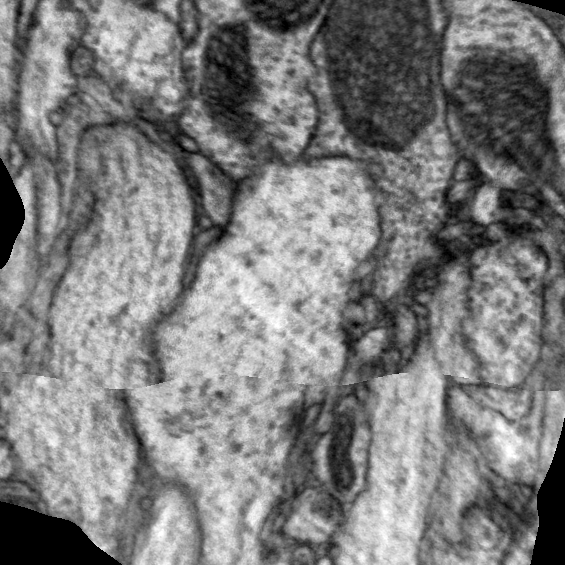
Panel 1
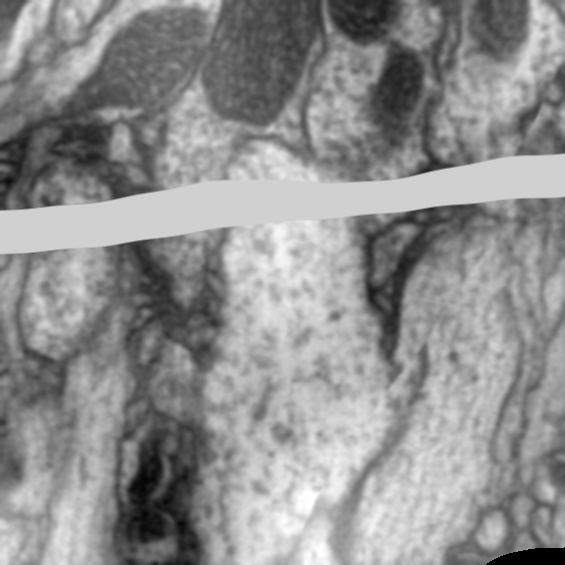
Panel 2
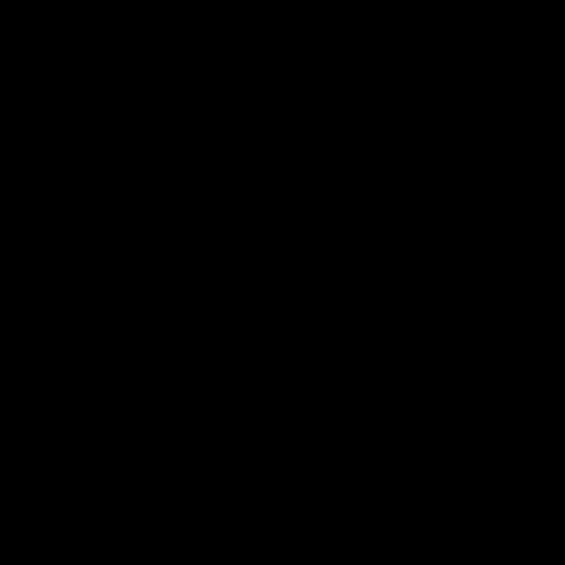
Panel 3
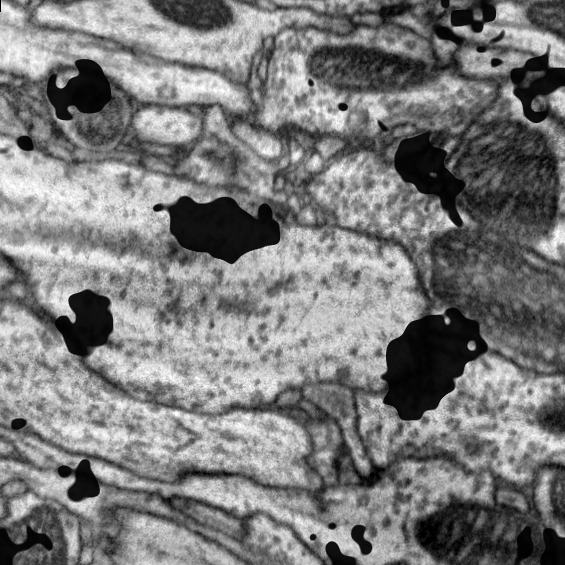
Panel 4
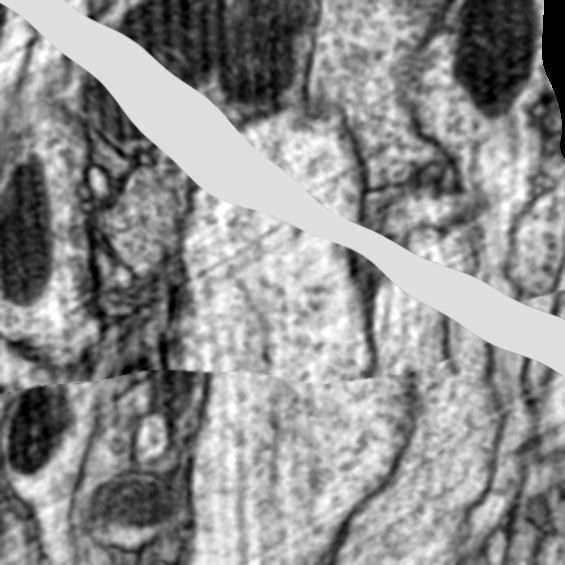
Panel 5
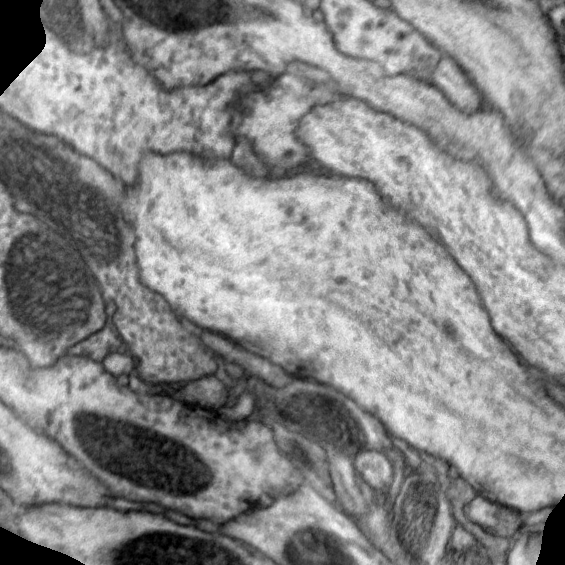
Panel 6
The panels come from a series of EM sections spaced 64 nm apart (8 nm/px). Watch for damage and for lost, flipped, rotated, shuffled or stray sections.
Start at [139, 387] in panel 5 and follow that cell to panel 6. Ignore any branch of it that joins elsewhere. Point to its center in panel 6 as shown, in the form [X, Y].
[350, 497]

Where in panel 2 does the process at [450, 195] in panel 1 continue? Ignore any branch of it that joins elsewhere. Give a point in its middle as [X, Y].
[149, 134]

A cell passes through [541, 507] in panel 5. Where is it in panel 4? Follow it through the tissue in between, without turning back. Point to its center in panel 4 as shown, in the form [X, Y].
[10, 490]

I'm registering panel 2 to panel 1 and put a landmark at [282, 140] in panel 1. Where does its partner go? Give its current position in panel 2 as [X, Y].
[332, 149]

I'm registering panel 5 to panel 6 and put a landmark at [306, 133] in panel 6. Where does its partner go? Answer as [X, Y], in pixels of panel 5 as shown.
[417, 241]

